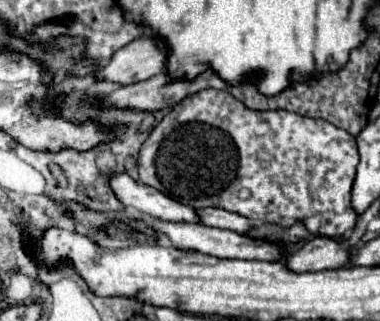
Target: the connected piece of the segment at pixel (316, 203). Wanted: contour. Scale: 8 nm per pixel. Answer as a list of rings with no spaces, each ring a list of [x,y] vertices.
[[[204,89],[204,91],[198,91],[190,97],[186,97],[182,103],[174,105],[172,111],[152,129],[148,139],[142,143],[140,155],[138,155],[140,181],[158,189],[160,193],[172,197],[174,201],[178,201],[182,205],[188,205],[194,209],[220,207],[220,209],[238,213],[250,221],[266,221],[266,223],[278,223],[280,219],[300,219],[310,233],[314,233],[318,237],[330,237],[330,239],[350,237],[350,233],[356,225],[358,215],[354,213],[354,209],[350,205],[350,191],[352,191],[352,183],[354,183],[354,175],[356,175],[356,165],[358,165],[356,139],[350,133],[346,133],[344,129],[338,129],[324,119],[302,117],[302,115],[290,113],[290,111],[254,111],[254,109],[244,107],[238,99],[234,99],[228,91],[222,91],[222,89]]]

